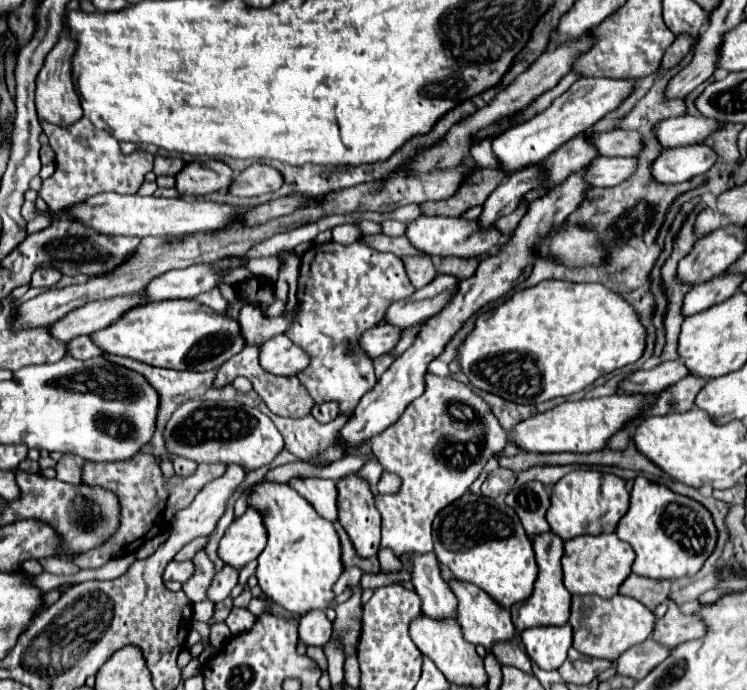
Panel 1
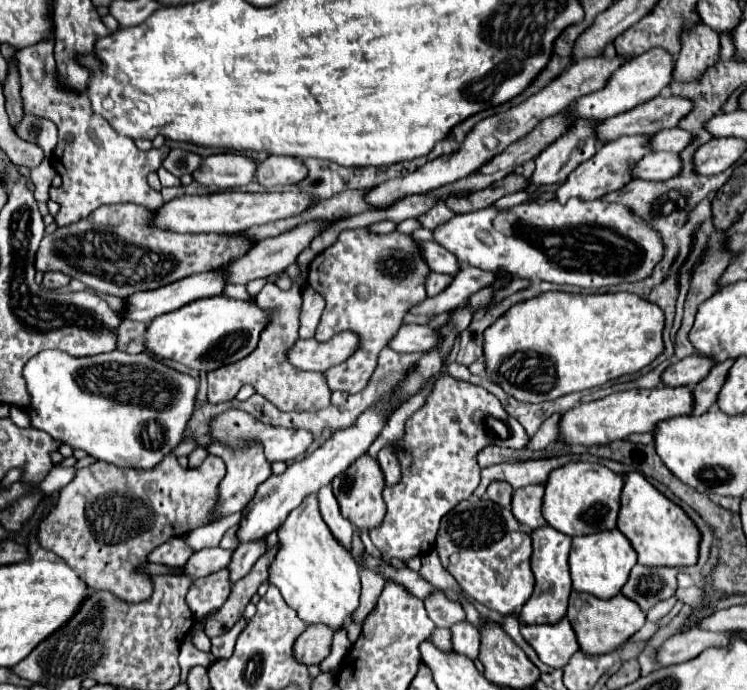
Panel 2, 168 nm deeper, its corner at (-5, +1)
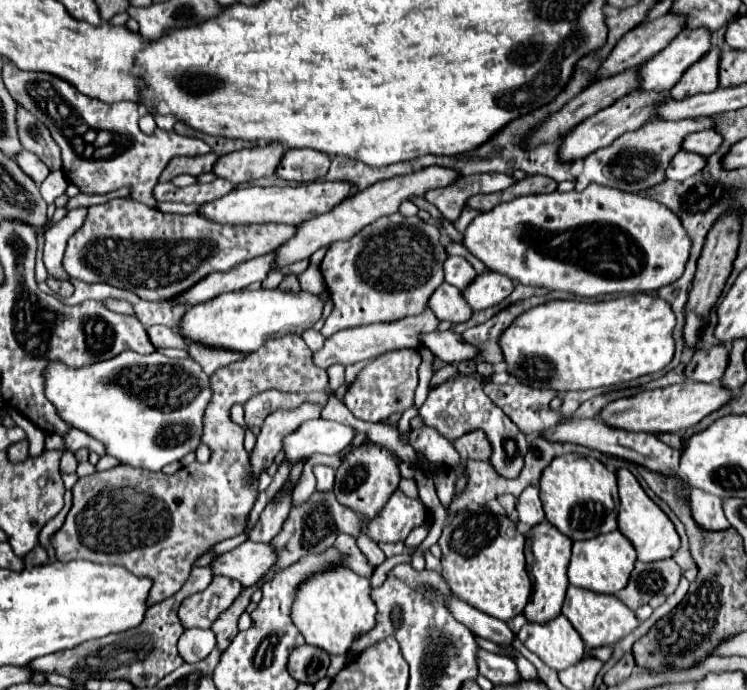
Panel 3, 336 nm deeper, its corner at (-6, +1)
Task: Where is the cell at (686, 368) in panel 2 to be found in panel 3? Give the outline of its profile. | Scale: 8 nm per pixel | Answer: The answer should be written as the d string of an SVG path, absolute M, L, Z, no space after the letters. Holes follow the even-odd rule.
M716 345L710 349L696 349L690 363L684 367L688 381L716 383L728 365L728 347Z

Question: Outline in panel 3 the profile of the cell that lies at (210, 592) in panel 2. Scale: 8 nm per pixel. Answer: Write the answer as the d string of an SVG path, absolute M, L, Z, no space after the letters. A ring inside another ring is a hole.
M214 575L212 583L190 597L186 597L180 605L180 621L186 629L190 627L200 627L200 629L210 629L210 625L216 621L216 617L232 605L232 601L238 597L242 591L242 585L222 577Z

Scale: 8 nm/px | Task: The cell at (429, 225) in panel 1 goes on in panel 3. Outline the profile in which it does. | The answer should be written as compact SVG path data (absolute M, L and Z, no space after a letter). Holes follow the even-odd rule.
M590 185L582 193L554 191L500 203L500 207L480 213L470 221L464 231L462 245L474 257L478 257L486 269L508 275L512 281L530 287L546 287L550 291L560 289L580 297L598 297L624 291L652 291L664 287L682 275L690 255L690 239L680 219L668 207L636 193L624 193L600 185ZM516 225L520 225L520 237L514 235Z

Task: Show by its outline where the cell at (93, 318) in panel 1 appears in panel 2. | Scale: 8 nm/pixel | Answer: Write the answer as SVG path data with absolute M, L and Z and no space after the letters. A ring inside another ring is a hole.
M221 271L191 275L167 287L131 295L131 299L127 299L131 303L131 311L127 311L127 315L121 315L121 317L151 323L155 317L175 311L195 299L221 295L225 287L227 287L227 275Z

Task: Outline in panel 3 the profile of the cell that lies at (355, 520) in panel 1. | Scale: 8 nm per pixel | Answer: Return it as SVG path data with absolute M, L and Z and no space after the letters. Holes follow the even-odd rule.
M368 443L368 445L360 445L360 447L352 449L344 457L342 465L336 471L336 481L334 481L332 491L334 491L336 499L340 499L340 503L344 503L344 507L356 511L360 517L374 519L382 511L386 499L396 491L398 481L400 481L400 471L398 471L396 459L388 453L386 447Z

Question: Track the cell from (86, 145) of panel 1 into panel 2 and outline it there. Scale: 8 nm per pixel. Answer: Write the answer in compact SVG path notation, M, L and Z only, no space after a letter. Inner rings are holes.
M39 43L39 47L25 47L23 51L15 53L13 63L15 63L19 79L21 79L21 99L23 99L25 111L31 111L35 115L43 115L45 119L51 119L59 129L59 145L57 145L57 149L55 149L55 153L51 157L53 169L63 179L63 185L59 189L51 187L51 199L61 205L59 213L55 215L57 227L67 227L71 223L77 223L79 219L85 219L87 215L91 215L91 211L95 211L101 205L137 203L137 205L143 205L143 207L147 207L151 211L157 211L163 205L161 193L147 185L147 175L161 167L165 155L169 153L167 147L139 151L135 147L133 139L119 135L101 115L97 115L91 109L89 97L87 97L85 91L77 93L73 89L67 89L59 81L57 65L55 65L55 59L53 59L53 43Z

